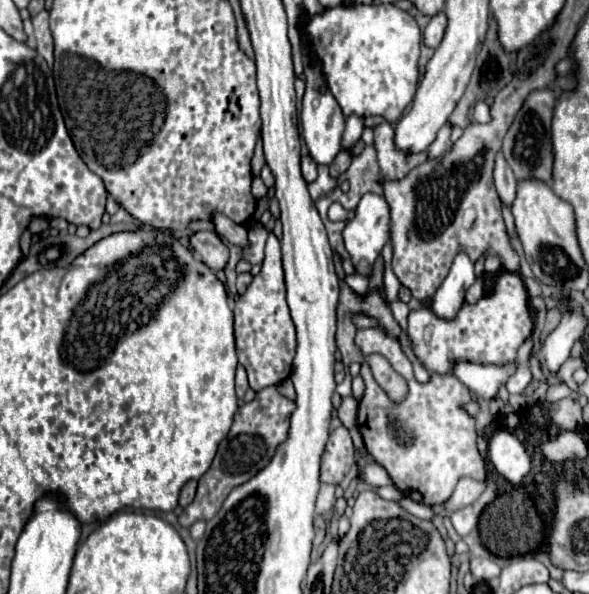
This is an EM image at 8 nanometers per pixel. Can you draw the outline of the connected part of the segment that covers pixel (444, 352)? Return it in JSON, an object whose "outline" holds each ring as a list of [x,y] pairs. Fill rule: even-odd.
{"outline":[[[500,273],[494,283],[494,293],[482,297],[476,305],[464,303],[454,321],[442,321],[432,311],[410,311],[408,337],[418,361],[436,373],[448,373],[452,361],[468,359],[478,363],[506,363],[516,359],[522,341],[532,333],[534,321],[530,317],[528,293],[516,273]]]}

